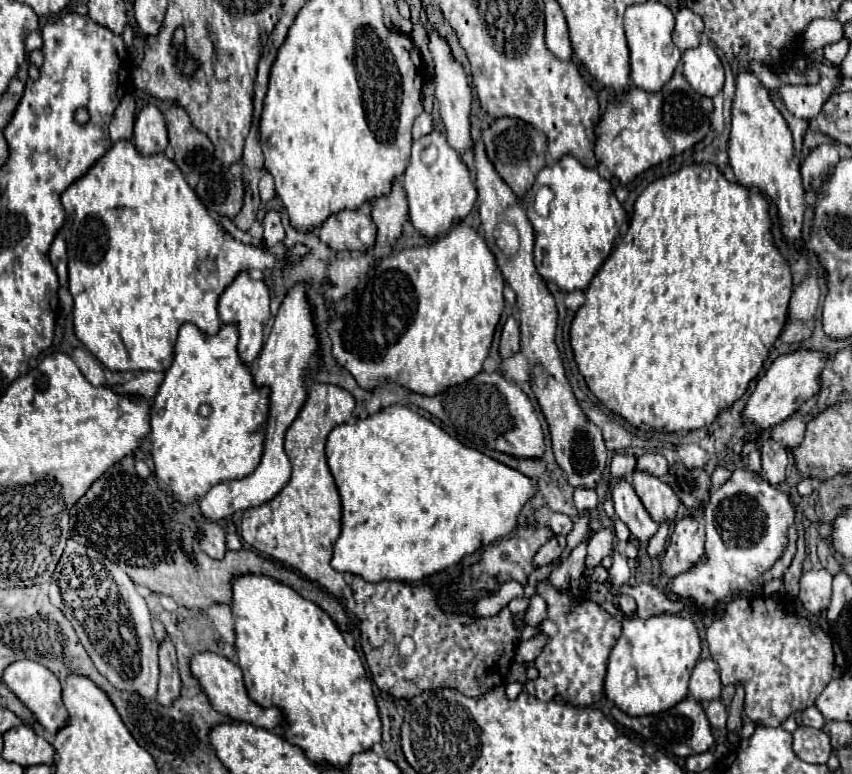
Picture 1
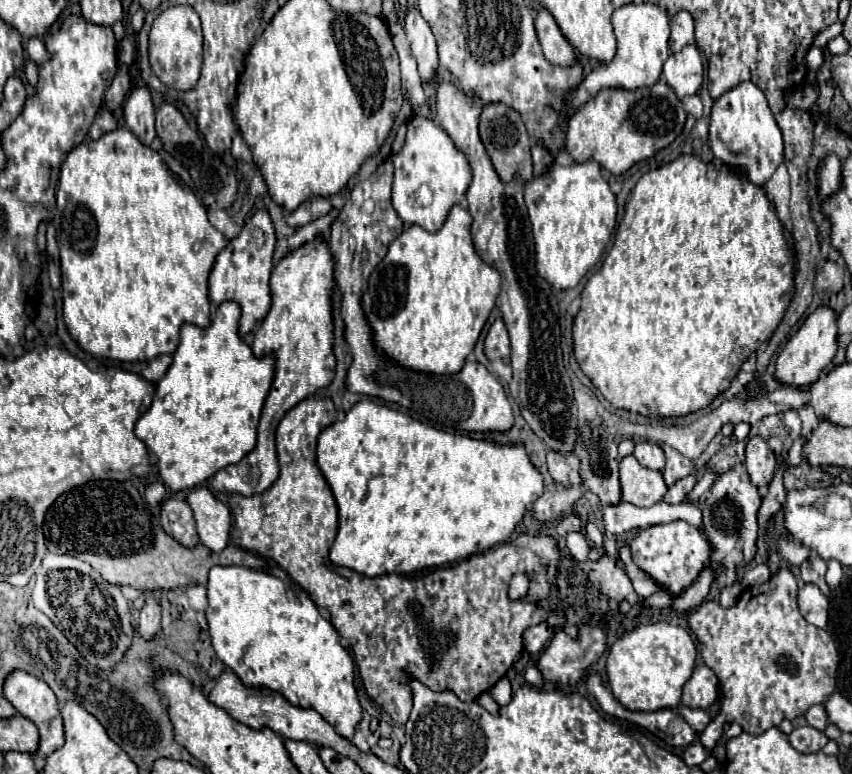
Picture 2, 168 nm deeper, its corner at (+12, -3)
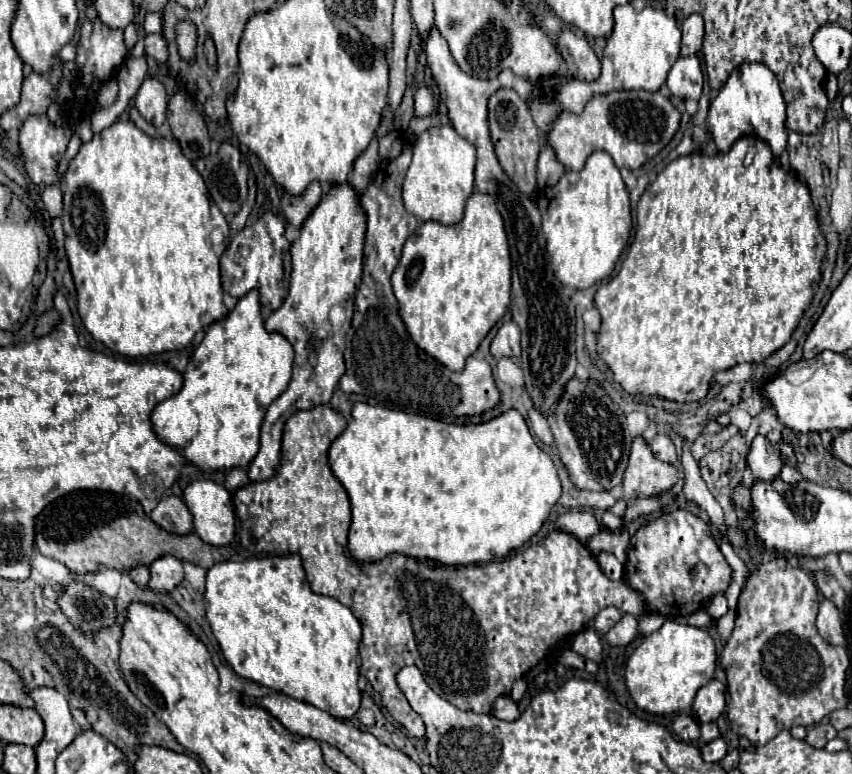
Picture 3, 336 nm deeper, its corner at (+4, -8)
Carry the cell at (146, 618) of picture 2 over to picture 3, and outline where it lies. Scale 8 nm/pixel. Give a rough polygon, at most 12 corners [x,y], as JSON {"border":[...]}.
{"border":[[158,558],[150,566],[150,590],[168,594],[184,580],[180,560]]}

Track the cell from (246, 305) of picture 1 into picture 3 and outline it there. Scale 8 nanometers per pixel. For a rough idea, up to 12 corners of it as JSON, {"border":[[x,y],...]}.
{"border":[[266,212],[222,254],[224,292],[278,310],[290,278],[284,222]]}

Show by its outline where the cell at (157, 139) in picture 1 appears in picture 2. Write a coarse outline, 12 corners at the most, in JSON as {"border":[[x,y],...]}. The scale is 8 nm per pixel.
{"border":[[148,87],[124,103],[126,127],[152,145],[154,103]]}

